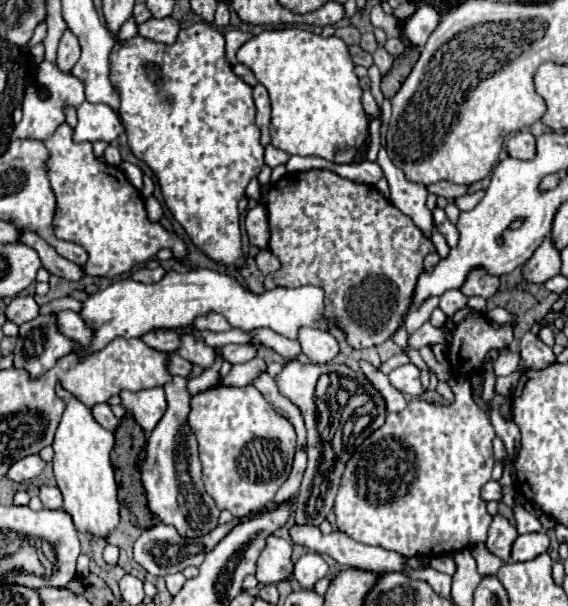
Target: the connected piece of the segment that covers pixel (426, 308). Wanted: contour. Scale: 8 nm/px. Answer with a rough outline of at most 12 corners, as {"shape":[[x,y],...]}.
{"shape":[[430,298],[404,320],[408,334],[430,318],[438,298]]}

